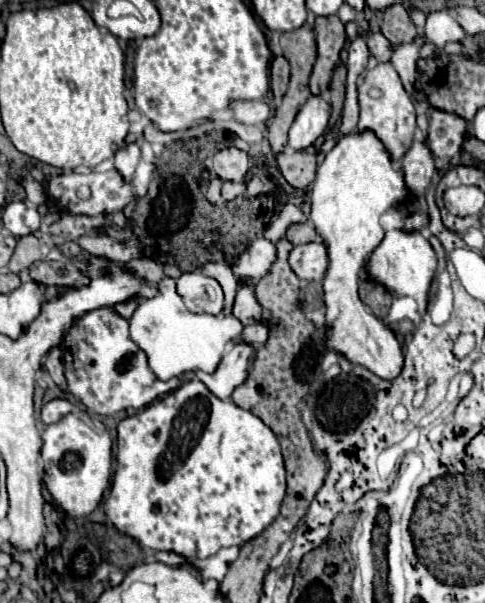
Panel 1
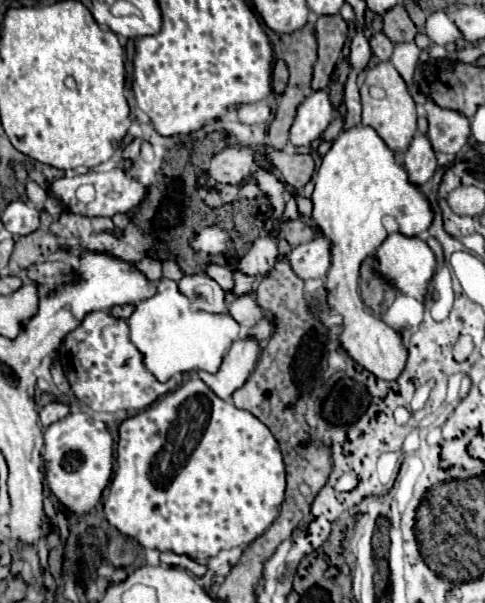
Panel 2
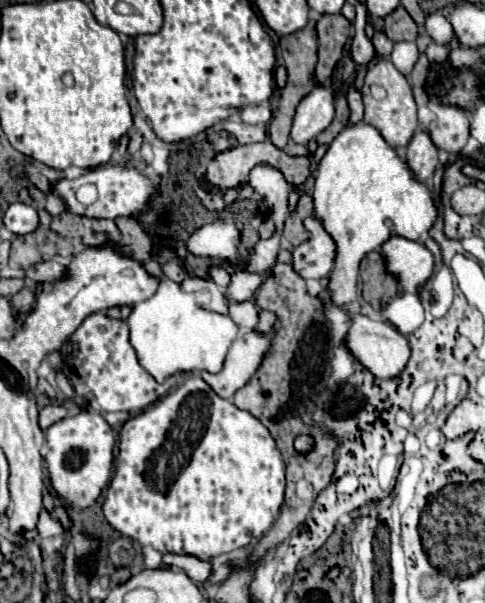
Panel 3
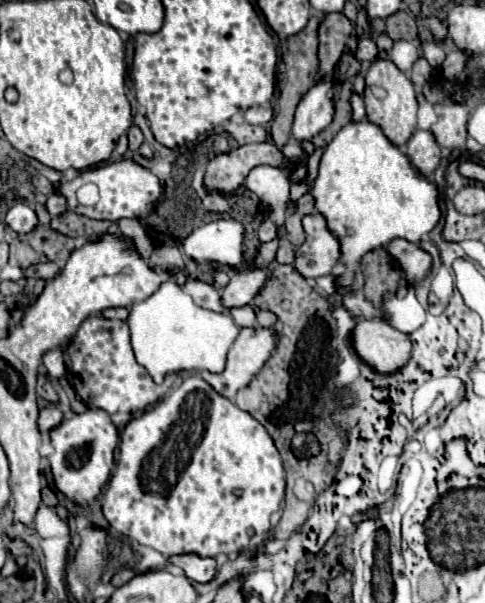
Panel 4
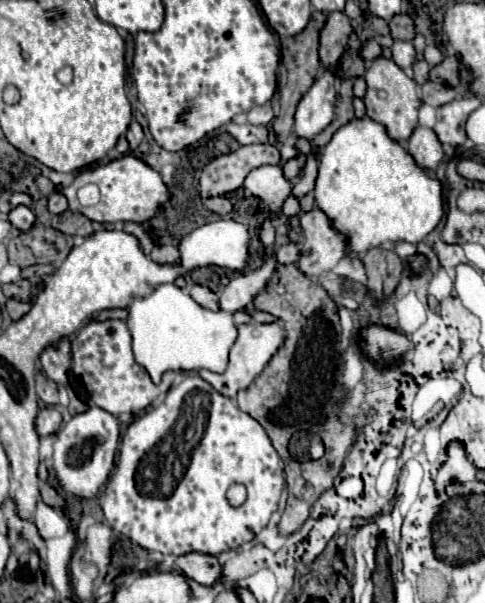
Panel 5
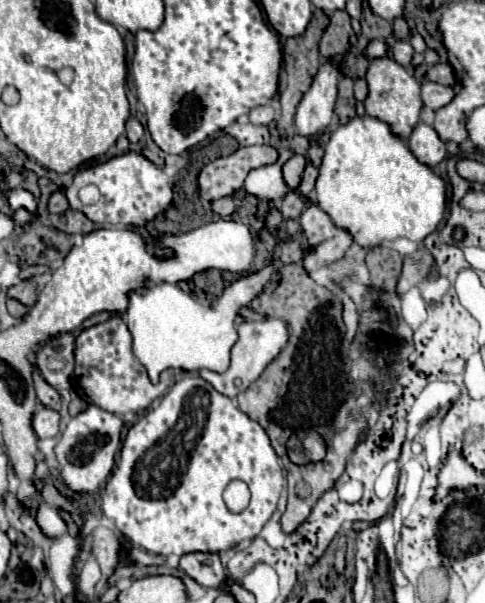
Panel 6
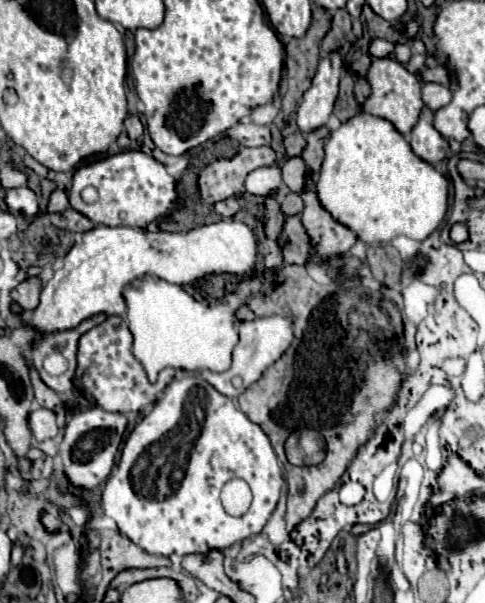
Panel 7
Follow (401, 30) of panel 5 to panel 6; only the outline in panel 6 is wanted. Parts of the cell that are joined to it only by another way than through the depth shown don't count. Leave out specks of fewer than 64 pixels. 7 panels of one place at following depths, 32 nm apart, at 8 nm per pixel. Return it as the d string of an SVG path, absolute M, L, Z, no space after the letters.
M402 16L392 22L392 32L394 32L396 38L402 38L402 40L410 40L410 36L412 36L410 24L408 24L406 18L402 18Z

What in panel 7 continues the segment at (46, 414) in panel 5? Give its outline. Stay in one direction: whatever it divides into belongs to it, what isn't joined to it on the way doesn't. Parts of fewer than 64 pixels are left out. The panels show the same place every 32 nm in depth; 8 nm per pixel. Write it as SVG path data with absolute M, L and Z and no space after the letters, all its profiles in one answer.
M38 408L30 412L30 430L38 442L46 438L56 438L60 428L56 424L56 414L48 412L46 408Z

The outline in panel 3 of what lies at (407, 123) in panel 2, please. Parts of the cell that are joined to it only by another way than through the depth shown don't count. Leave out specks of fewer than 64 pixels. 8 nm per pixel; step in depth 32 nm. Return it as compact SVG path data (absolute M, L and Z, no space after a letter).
M378 60L372 68L368 68L364 86L360 92L362 92L362 100L364 100L364 122L374 126L392 148L396 148L396 150L404 148L408 144L408 140L414 136L414 132L418 130L416 102L414 102L408 80L394 68L394 64L390 60Z

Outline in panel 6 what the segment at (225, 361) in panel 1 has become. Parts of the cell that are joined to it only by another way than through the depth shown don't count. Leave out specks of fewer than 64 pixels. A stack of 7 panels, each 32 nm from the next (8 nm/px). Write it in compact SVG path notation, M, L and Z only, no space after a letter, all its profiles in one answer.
M268 318L264 322L244 322L238 326L238 342L230 354L230 366L226 372L216 374L210 370L200 370L200 376L210 382L220 394L228 398L236 398L242 390L246 390L262 370L278 356L278 352L288 344L288 326L278 318Z

